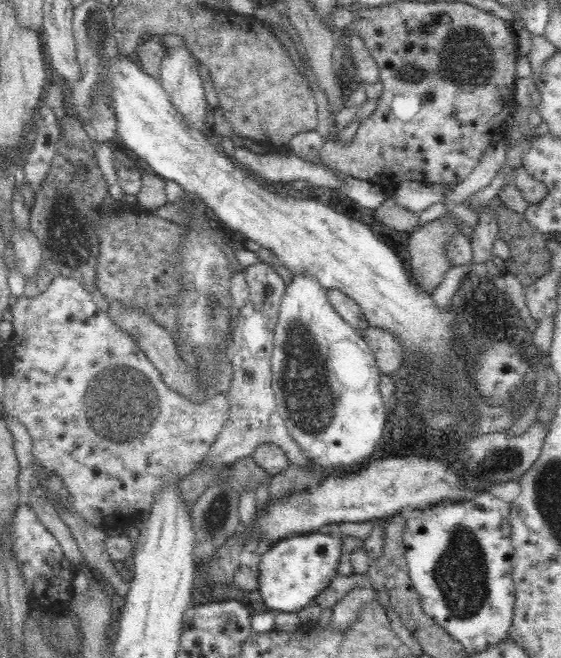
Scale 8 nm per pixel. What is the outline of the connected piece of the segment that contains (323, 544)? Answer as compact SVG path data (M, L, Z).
M315 531L280 539L260 558L258 593L266 600L266 606L274 610L282 612L302 610L305 606L313 604L315 597L330 586L332 579L338 575L340 556L341 536Z

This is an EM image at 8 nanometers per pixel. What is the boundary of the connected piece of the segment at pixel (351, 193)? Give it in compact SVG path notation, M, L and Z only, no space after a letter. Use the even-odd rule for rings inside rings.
M344 176L344 188L342 189L352 201L358 203L365 209L376 210L380 204L392 195L390 190L382 187L382 184L375 181L357 179L352 176Z

